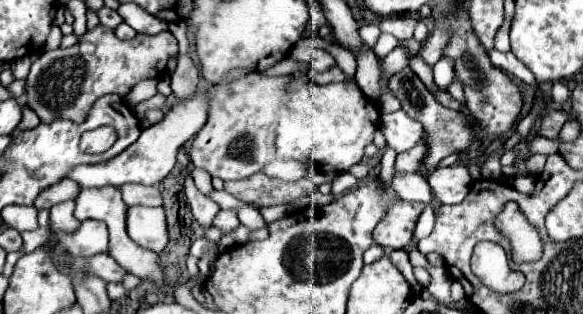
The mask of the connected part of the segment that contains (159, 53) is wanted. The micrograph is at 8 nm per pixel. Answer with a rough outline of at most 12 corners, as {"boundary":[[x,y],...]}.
{"boundary":[[98,25],[32,63],[22,105],[82,123],[94,99],[160,77],[170,31]]}

